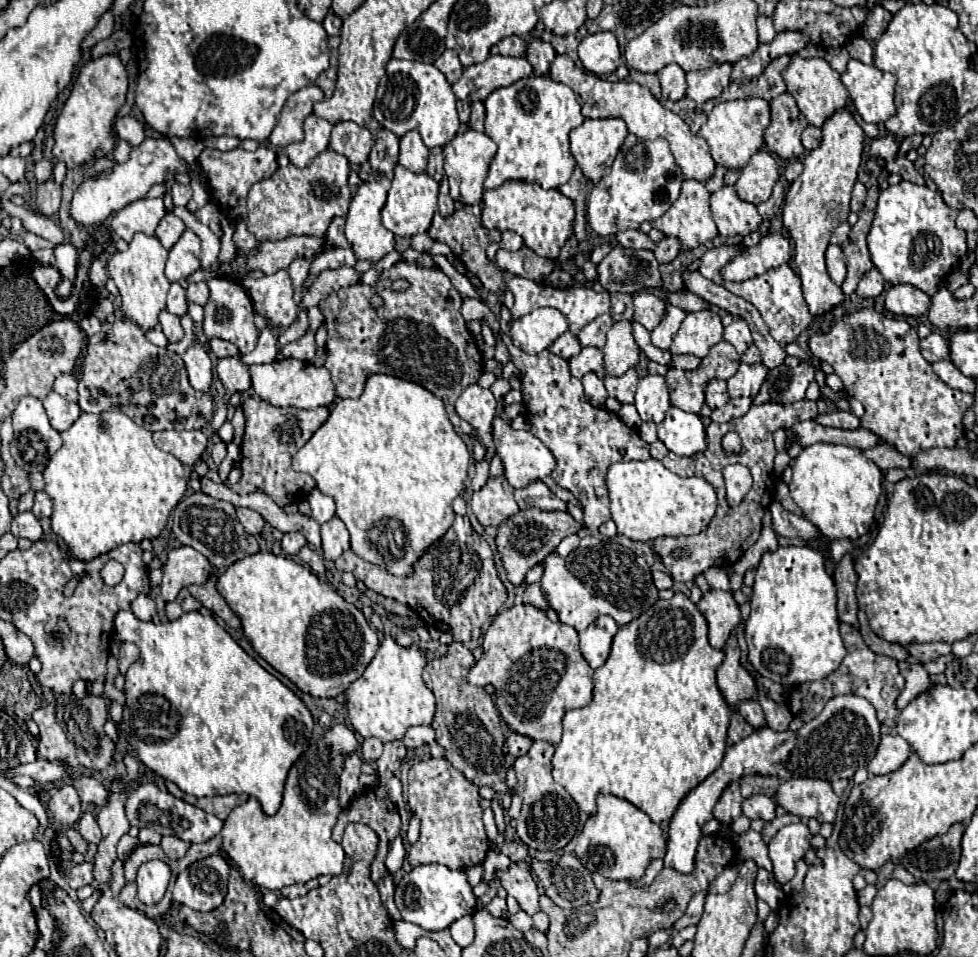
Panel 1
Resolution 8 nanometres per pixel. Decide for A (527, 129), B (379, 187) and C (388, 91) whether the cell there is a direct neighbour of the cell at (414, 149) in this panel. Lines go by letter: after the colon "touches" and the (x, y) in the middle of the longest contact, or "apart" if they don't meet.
A: apart
B: apart
C: touches (420, 136)

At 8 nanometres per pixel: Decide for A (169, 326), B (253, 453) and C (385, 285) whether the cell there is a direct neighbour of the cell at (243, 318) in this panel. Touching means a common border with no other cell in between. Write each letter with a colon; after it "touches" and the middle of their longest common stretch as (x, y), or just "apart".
A: apart
B: apart
C: apart

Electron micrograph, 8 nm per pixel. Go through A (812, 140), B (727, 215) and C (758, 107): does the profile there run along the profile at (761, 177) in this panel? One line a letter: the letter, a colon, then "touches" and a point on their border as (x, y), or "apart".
A: apart
B: touches (740, 197)
C: touches (750, 157)

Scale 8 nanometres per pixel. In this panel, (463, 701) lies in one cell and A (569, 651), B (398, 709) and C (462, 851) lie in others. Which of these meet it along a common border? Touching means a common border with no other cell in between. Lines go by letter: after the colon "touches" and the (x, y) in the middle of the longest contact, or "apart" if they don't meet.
A: touches (496, 707)
B: touches (429, 689)
C: touches (461, 773)

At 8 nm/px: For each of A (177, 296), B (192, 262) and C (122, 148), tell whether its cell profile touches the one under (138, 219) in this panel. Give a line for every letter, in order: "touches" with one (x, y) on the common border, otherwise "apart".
A: apart
B: apart
C: apart

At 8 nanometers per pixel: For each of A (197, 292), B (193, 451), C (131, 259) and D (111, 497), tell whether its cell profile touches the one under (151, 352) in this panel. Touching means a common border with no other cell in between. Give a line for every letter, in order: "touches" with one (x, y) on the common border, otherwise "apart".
A: apart
B: touches (178, 430)
C: touches (133, 321)
D: touches (122, 413)

